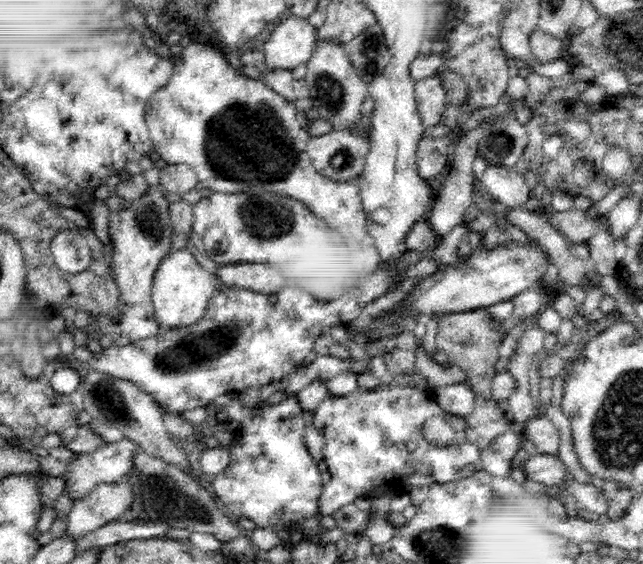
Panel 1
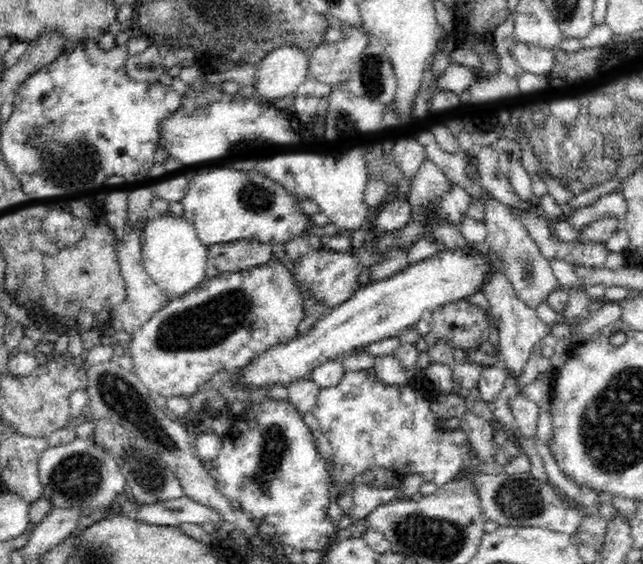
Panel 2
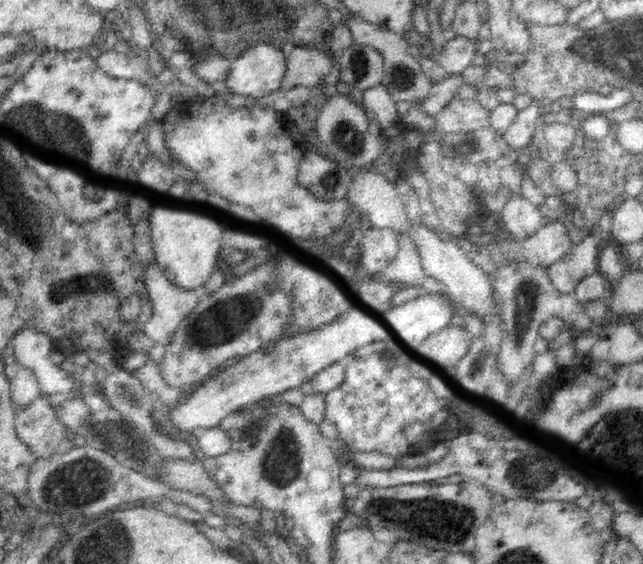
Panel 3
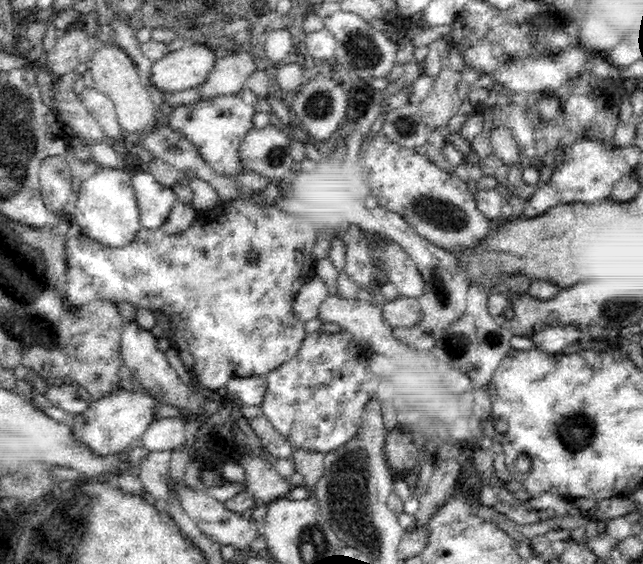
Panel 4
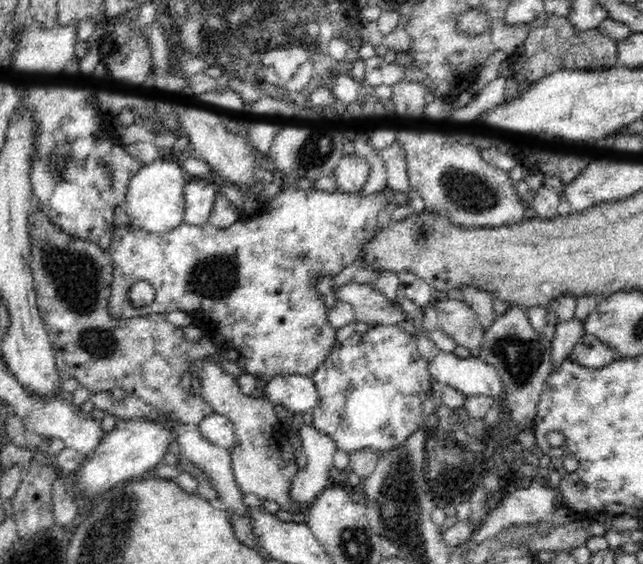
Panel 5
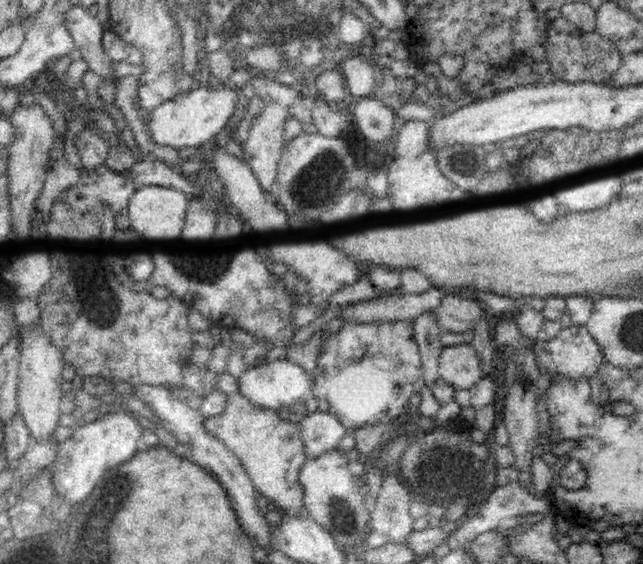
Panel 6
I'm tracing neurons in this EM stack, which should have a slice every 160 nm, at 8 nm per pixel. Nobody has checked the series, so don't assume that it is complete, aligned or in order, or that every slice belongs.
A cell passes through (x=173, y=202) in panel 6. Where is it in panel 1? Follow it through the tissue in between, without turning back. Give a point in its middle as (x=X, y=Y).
(x=180, y=297)

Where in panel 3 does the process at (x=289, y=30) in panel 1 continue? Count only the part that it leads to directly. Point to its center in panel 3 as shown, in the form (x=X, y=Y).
(x=260, y=71)

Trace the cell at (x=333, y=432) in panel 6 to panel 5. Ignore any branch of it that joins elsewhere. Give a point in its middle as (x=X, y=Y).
(x=320, y=451)

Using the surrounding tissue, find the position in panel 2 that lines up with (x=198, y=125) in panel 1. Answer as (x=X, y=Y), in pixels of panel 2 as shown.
(x=203, y=143)

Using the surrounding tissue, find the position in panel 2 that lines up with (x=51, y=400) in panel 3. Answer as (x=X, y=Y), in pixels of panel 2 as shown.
(x=43, y=393)

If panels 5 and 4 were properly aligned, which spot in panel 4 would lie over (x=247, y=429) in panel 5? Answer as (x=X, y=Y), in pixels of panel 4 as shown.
(x=198, y=426)

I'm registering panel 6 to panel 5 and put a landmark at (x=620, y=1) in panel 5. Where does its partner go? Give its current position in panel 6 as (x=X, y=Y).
(x=635, y=10)

